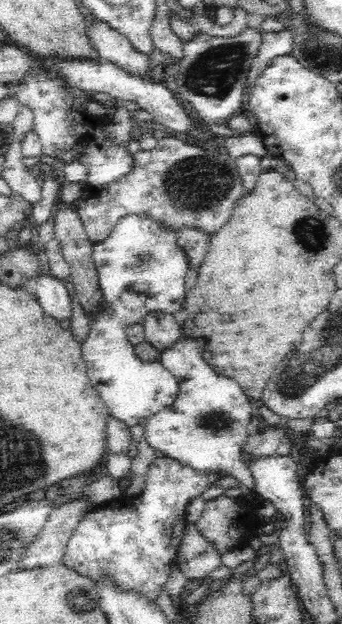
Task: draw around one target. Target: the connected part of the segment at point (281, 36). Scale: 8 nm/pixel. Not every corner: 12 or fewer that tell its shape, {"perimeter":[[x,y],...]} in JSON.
{"perimeter":[[287,30],[262,33],[246,76],[245,94],[275,57],[290,54]]}

